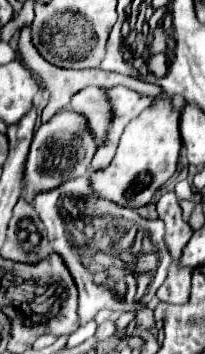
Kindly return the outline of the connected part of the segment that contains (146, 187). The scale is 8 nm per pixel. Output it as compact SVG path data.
M158 102L146 108L138 118L134 118L118 144L116 156L102 170L90 172L90 188L96 196L118 204L122 208L142 208L154 196L154 192L176 172L182 138L178 130L180 112L170 106L170 102Z

